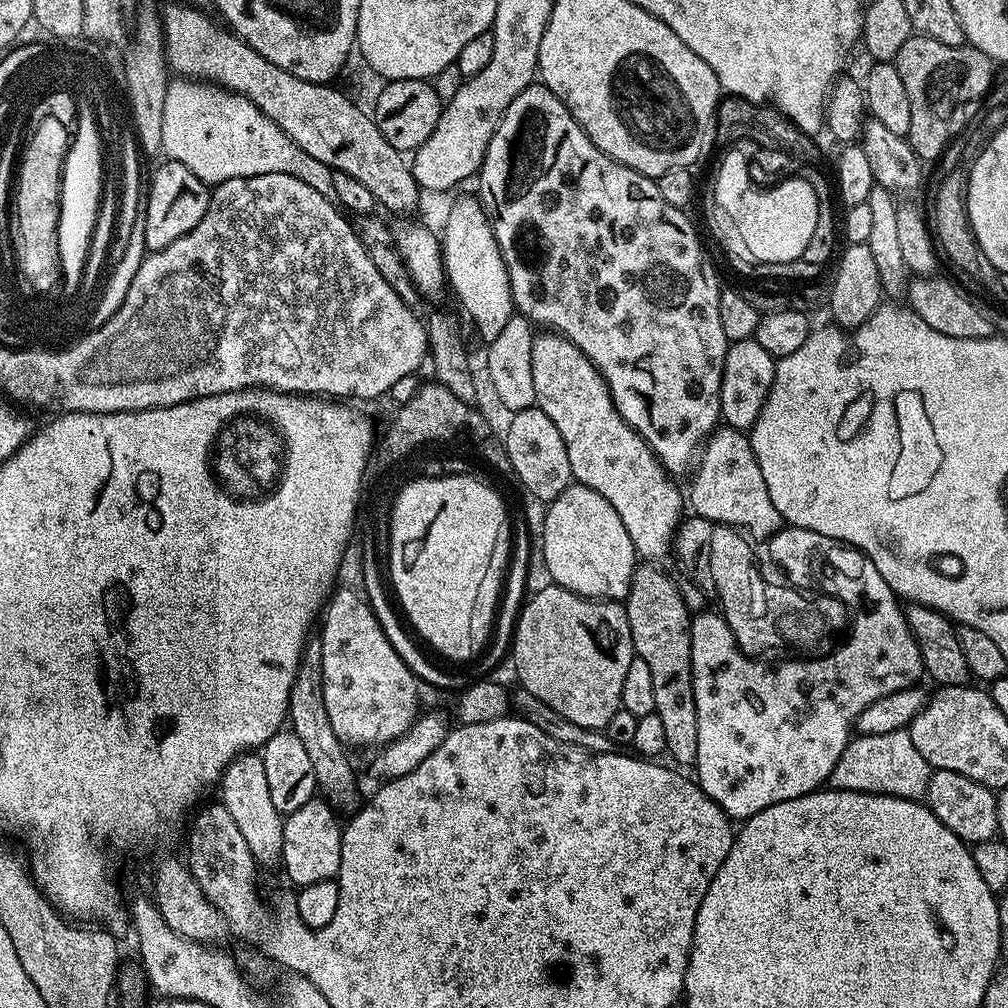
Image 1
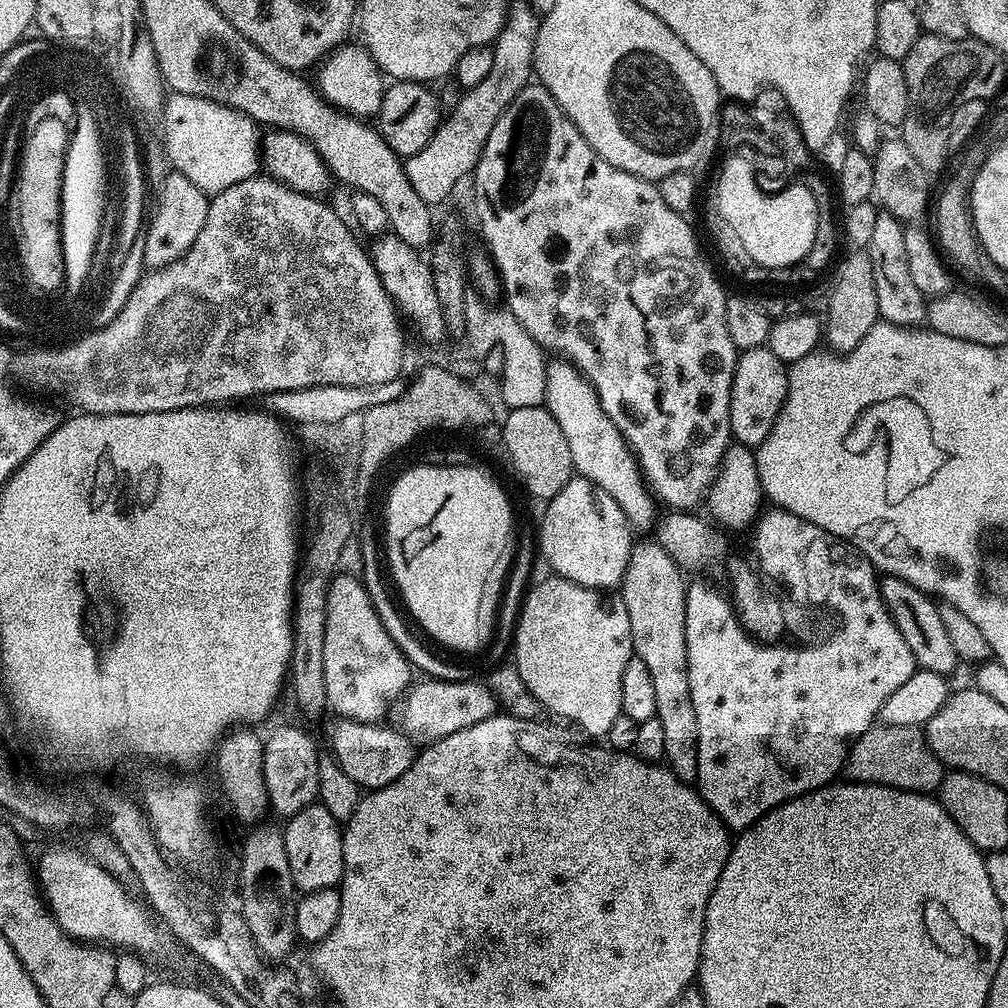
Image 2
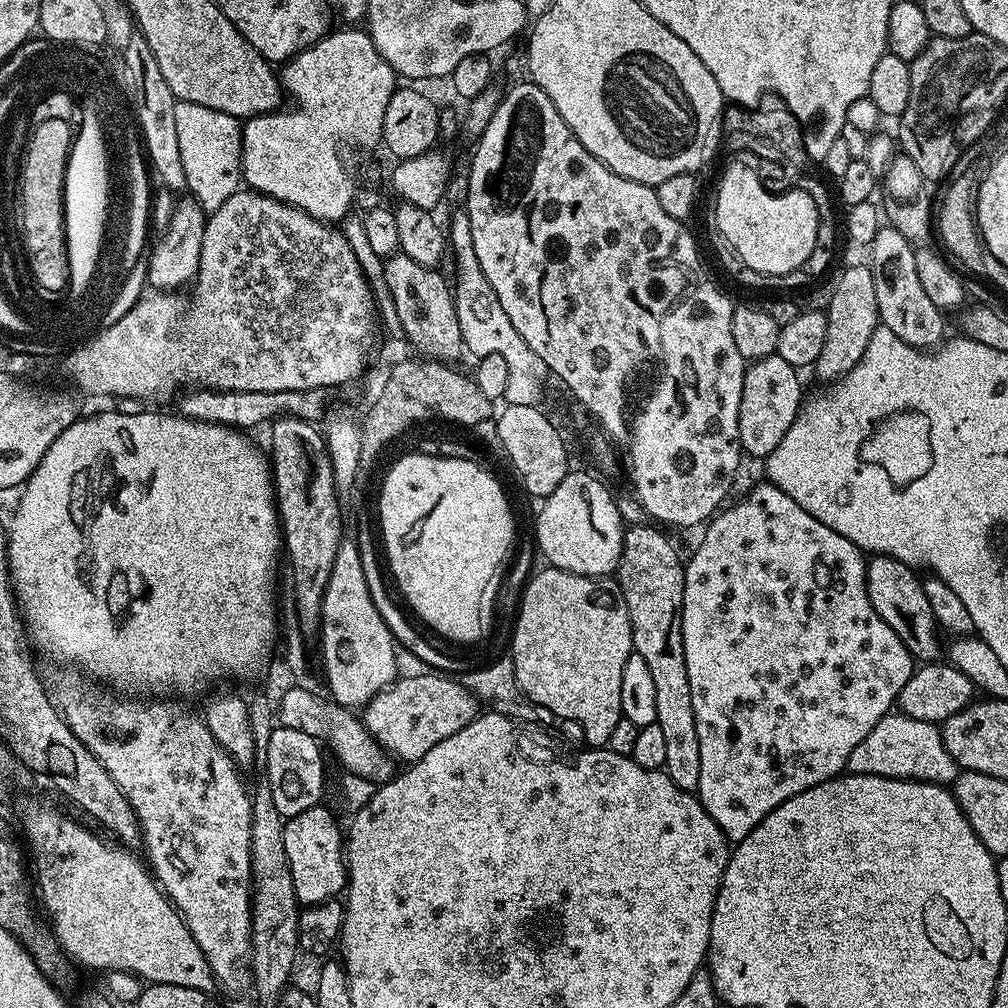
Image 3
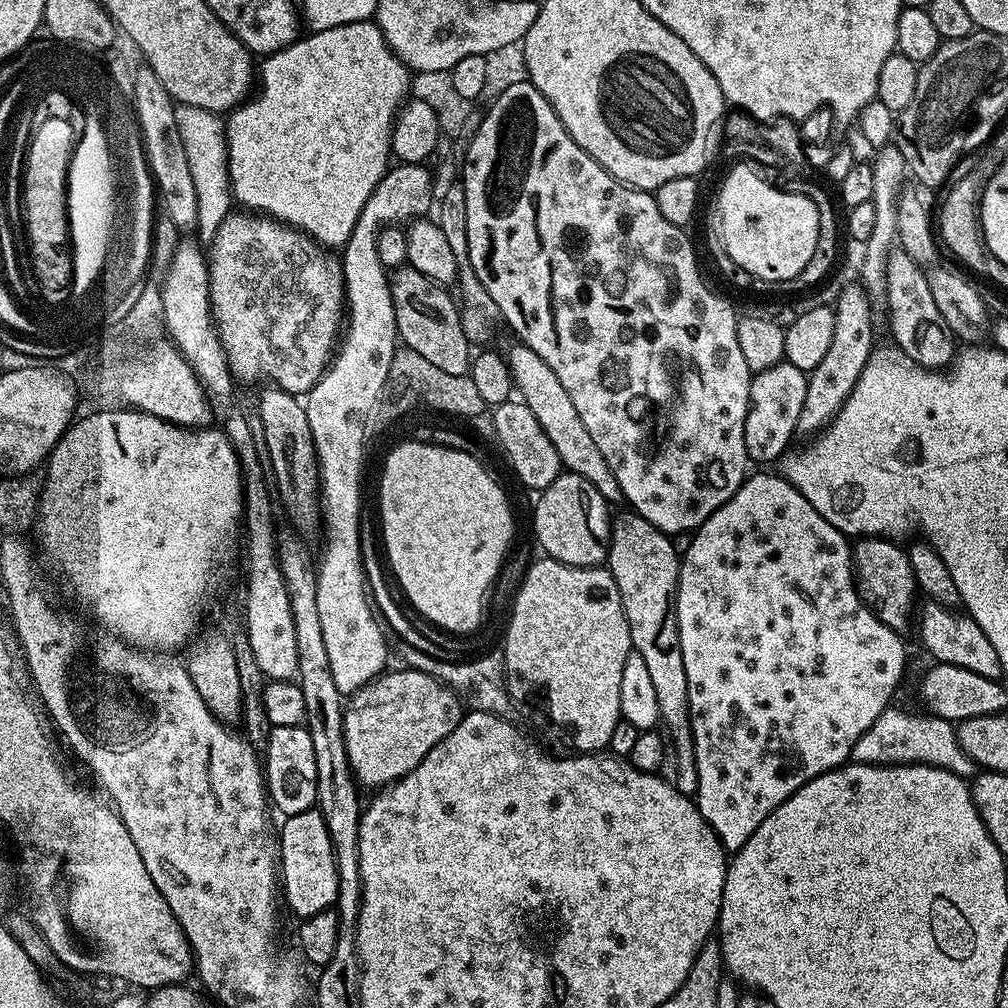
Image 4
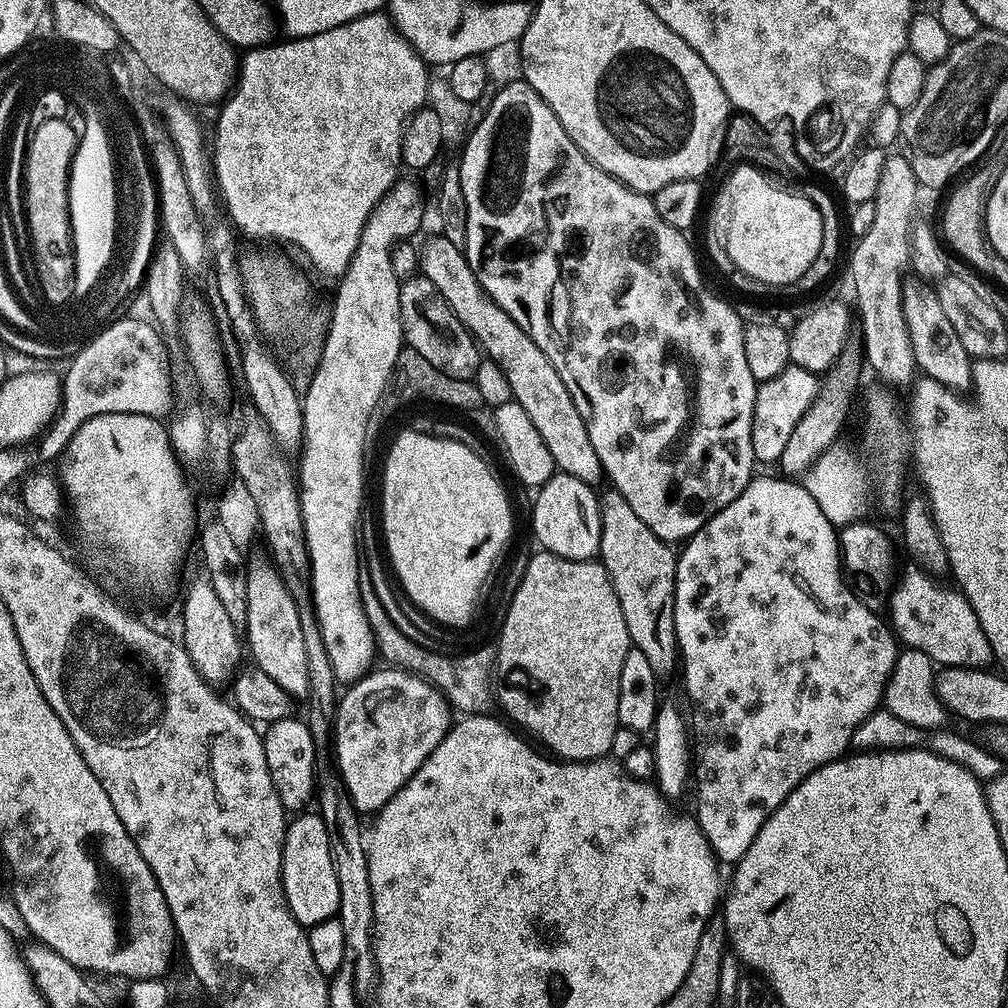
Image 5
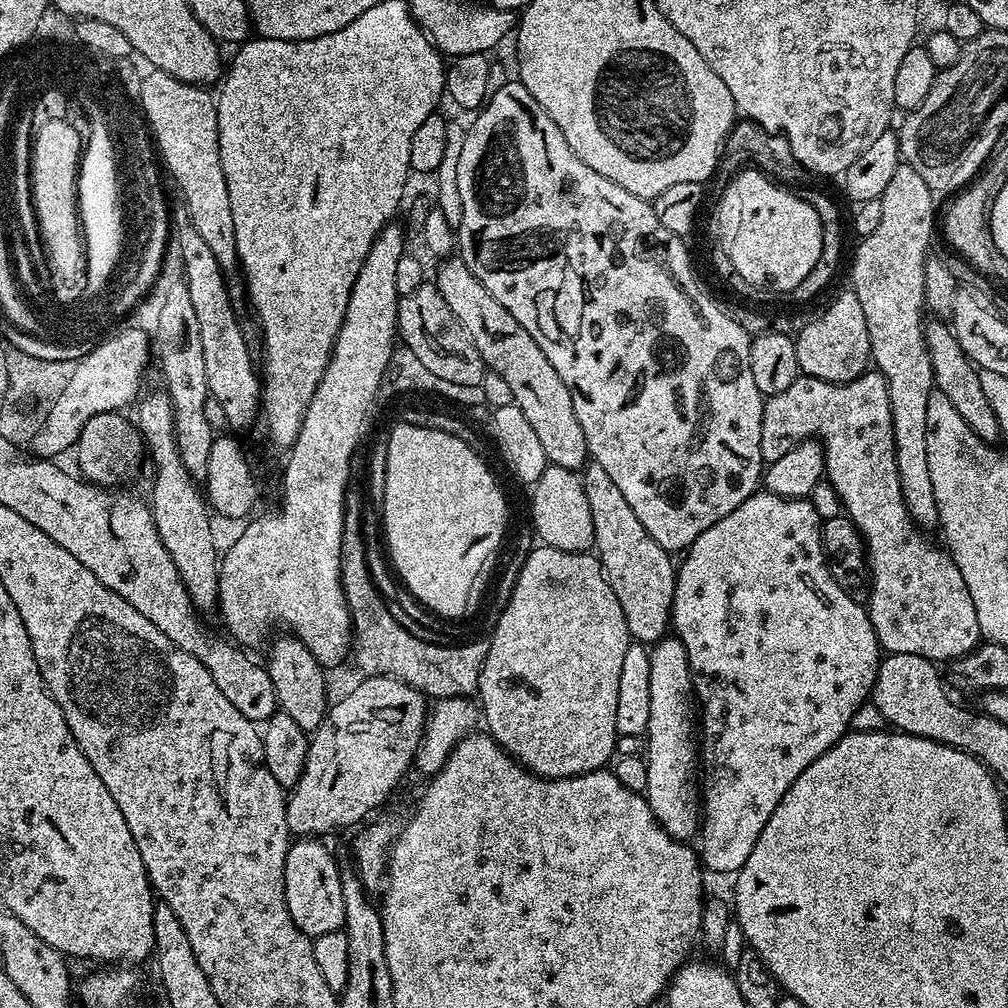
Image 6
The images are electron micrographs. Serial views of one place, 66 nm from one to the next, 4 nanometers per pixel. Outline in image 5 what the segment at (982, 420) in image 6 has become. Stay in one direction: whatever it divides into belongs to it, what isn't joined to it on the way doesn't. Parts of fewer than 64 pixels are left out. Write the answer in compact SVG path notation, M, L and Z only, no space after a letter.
M909 279L902 290L902 314L906 318L906 330L910 334L910 346L914 350L917 369L927 379L946 386L952 392L967 393L972 387L974 360L969 356L966 346L962 346L958 334L954 334L954 326L950 326L935 291L919 279Z

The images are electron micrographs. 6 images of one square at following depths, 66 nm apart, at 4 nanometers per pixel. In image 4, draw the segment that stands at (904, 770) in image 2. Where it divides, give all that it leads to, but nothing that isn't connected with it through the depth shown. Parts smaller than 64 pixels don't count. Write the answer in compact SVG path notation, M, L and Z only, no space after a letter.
M889 706L878 716L877 722L856 740L852 747L851 759L859 764L913 764L933 765L935 768L950 770L964 779L973 777L978 766L957 742L955 725L946 719L923 714L910 714L897 706Z

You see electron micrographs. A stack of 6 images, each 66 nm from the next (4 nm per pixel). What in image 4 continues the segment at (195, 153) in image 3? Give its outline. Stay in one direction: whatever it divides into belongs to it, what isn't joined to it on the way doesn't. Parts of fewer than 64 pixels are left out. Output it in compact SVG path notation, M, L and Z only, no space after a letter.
M176 108L176 125L186 150L186 162L190 162L190 174L194 178L194 194L198 194L198 233L204 242L216 236L218 226L234 208L232 183L228 180L228 142L226 124L217 113L201 108Z

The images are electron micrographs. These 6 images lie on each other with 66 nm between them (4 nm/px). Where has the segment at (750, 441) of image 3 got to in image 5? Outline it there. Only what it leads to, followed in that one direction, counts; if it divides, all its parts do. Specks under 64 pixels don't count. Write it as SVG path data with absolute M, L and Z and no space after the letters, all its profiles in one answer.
M791 363L786 370L782 370L782 374L778 374L778 378L770 378L757 387L752 441L754 454L761 465L775 465L779 461L782 450L786 450L786 442L790 439L790 434L794 434L794 426L802 422L802 418L815 402L820 385L821 381L817 373L802 370L802 366Z

